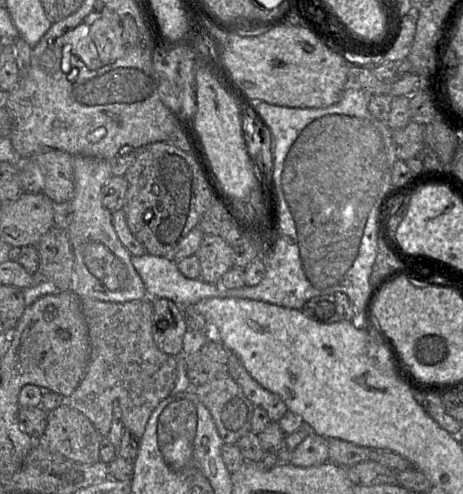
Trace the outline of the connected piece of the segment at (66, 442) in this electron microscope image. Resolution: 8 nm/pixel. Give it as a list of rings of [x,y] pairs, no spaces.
[[[61,405],[47,412],[47,426],[37,444],[77,463],[100,461],[103,436],[85,415],[69,405]]]

